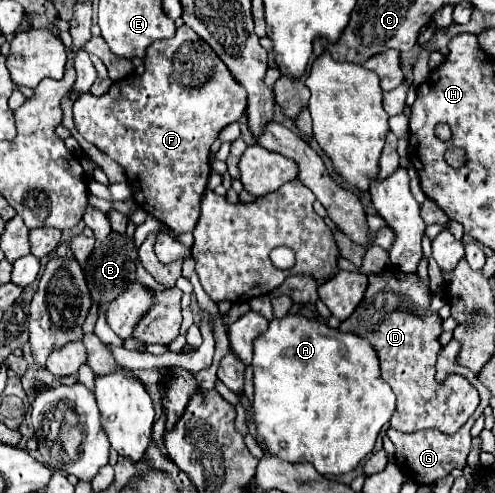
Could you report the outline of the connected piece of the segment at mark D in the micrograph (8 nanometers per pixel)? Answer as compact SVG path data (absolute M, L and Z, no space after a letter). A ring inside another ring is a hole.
M385 268L379 274L369 274L369 288L357 310L341 322L339 330L353 332L369 340L381 360L383 378L397 396L397 408L391 416L391 428L399 432L417 432L437 428L445 434L457 432L479 406L477 390L461 376L455 376L455 390L441 390L435 382L435 360L441 350L439 334L441 318L429 310L429 288L421 286L415 274L401 274L397 268ZM383 298L399 298L409 308L395 308L387 312Z

